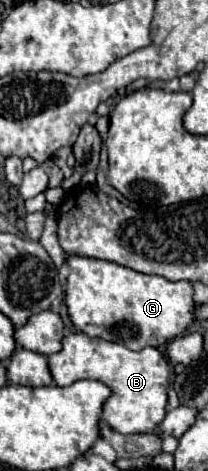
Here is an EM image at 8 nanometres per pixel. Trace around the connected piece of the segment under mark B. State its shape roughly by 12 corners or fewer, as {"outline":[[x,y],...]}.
{"outline":[[64,336],[48,356],[56,384],[104,382],[104,422],[154,432],[166,416],[170,364],[128,350]]}

